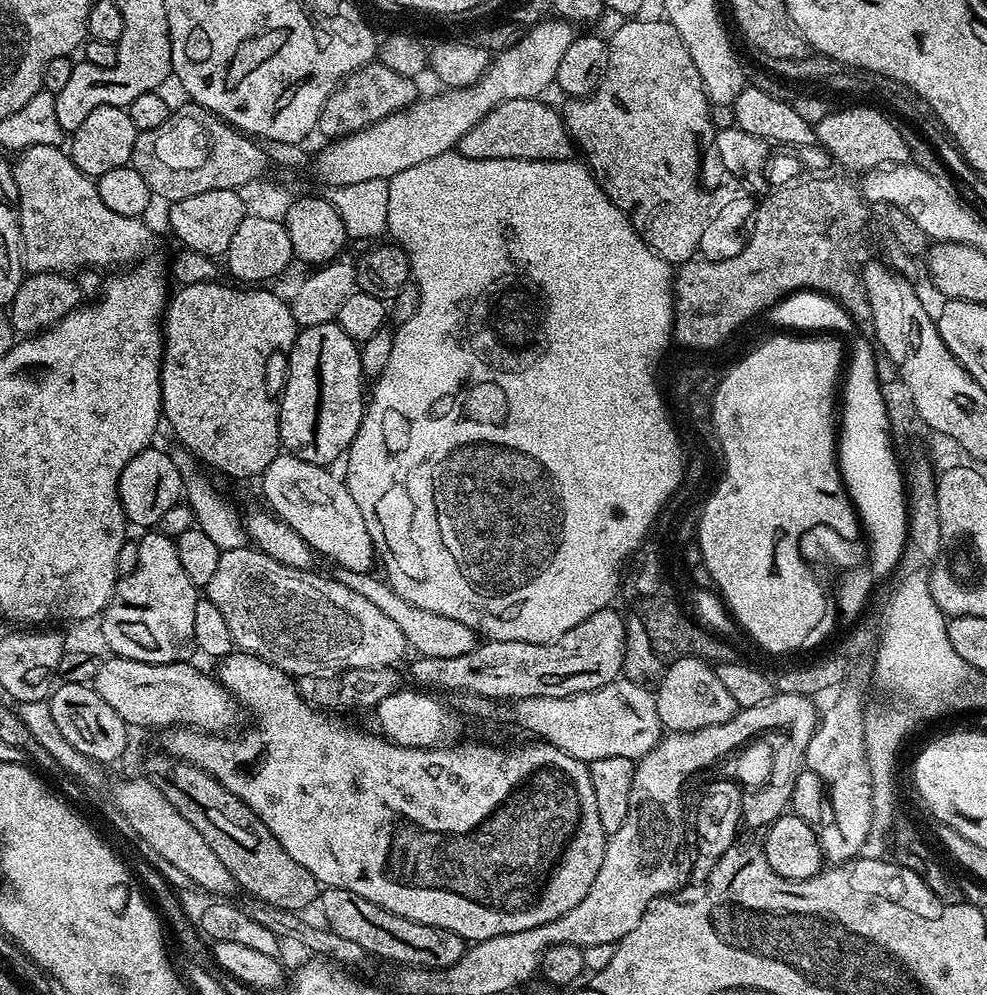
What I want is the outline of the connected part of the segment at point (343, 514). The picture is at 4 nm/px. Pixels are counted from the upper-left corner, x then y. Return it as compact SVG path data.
M290 498L290 522L294 531L300 535L309 547L320 555L333 560L340 568L348 572L368 572L378 560L378 549L370 538L370 532L366 530L366 518L362 518L362 510L358 510L358 502L354 498Z

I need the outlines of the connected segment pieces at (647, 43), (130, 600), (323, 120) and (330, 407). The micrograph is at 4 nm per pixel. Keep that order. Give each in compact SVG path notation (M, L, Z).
M628 18L616 28L616 33L608 40L608 65L604 71L604 77L600 79L600 85L588 96L578 96L567 101L568 105L562 108L564 125L568 127L568 133L572 135L572 143L577 149L584 151L583 159L593 176L600 183L600 189L626 214L626 218L634 226L634 230L654 249L663 260L673 266L687 264L690 260L697 258L702 260L724 260L724 252L738 254L744 248L746 229L754 215L754 199L746 189L740 188L739 179L726 178L720 180L712 188L712 196L704 192L700 185L700 163L704 160L704 152L712 152L716 143L717 130L712 125L712 110L707 91L704 89L702 78L699 77L698 69L694 66L694 60L690 56L690 50L686 43L679 37L678 30L670 24L667 19L640 20L641 18Z
M148 530L143 533L144 537L138 540L138 567L128 576L121 576L117 579L116 588L112 592L112 598L108 601L108 607L104 609L101 615L102 631L105 634L107 651L113 657L122 659L133 659L135 662L166 664L166 663L182 663L193 659L192 652L197 651L196 639L194 638L194 606L198 599L198 586L194 582L190 582L190 578L186 575L186 570L182 570L182 562L178 558L178 550L176 549L175 539L164 532L156 532L160 530Z
M379 62L362 64L332 91L330 98L326 98L322 114L318 114L316 132L328 136L324 138L339 138L377 124L382 118L416 103L416 83L413 77L394 74L394 70Z
M329 322L315 325L310 332L322 335L322 360L320 366L320 415L319 435L329 436L328 444L332 448L343 449L351 444L360 429L360 418L366 407L366 377L360 361L360 349L357 341L342 331L339 324Z

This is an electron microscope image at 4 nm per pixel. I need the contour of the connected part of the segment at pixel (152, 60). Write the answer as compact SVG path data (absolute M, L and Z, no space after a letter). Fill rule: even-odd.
M144 36L144 40L132 40L132 44L117 44L117 64L112 69L103 69L101 66L94 66L87 62L80 62L72 68L72 73L64 80L60 92L55 93L56 109L58 110L58 126L62 126L65 134L71 134L82 126L82 121L86 119L86 114L90 110L98 110L98 106L118 106L127 108L140 94L156 91L156 80L163 80L160 76L160 64L156 64L156 52L160 52L160 60L164 60L164 73L172 74L172 43L170 36L164 36L164 44L160 48L152 48L152 40Z

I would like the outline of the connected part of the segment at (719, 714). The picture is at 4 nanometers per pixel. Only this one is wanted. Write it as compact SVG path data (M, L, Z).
M682 658L667 665L665 676L654 688L658 718L668 732L693 732L706 726L730 722L738 711L734 697L718 678L715 667L707 660Z

